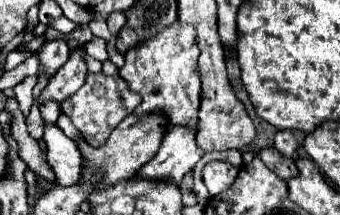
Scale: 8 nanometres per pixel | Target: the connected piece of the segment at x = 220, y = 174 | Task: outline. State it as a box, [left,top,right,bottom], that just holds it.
[202,161,240,197]

